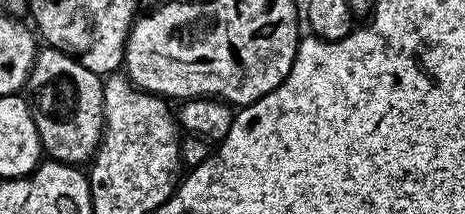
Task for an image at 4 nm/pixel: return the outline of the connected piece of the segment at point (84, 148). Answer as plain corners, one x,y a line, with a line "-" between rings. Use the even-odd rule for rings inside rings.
41,48
28,75
26,100
34,127
38,127
41,150
51,160
79,166
91,158
104,133
104,82
101,74
82,67
82,63
62,51

